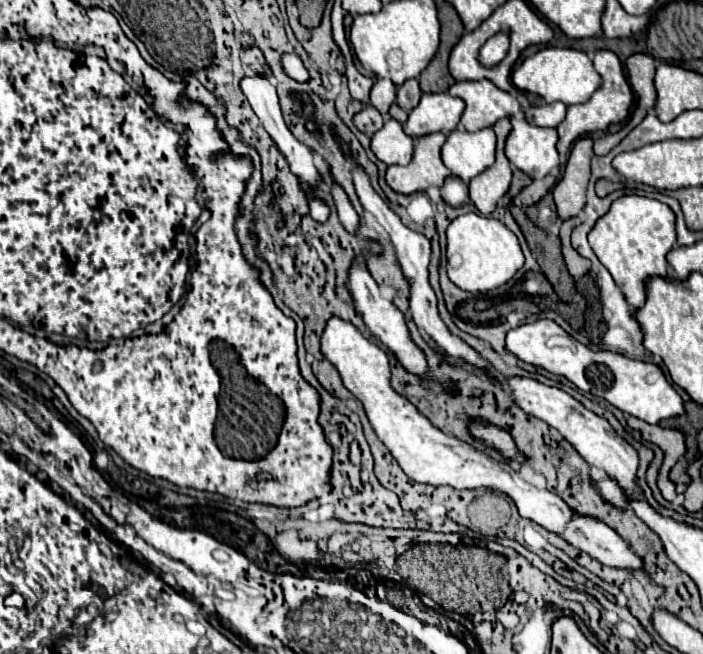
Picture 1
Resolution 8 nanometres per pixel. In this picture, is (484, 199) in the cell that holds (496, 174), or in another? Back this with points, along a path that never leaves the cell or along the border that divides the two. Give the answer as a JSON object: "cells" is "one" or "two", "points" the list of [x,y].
{"cells":"one","points":[[491,187]]}

